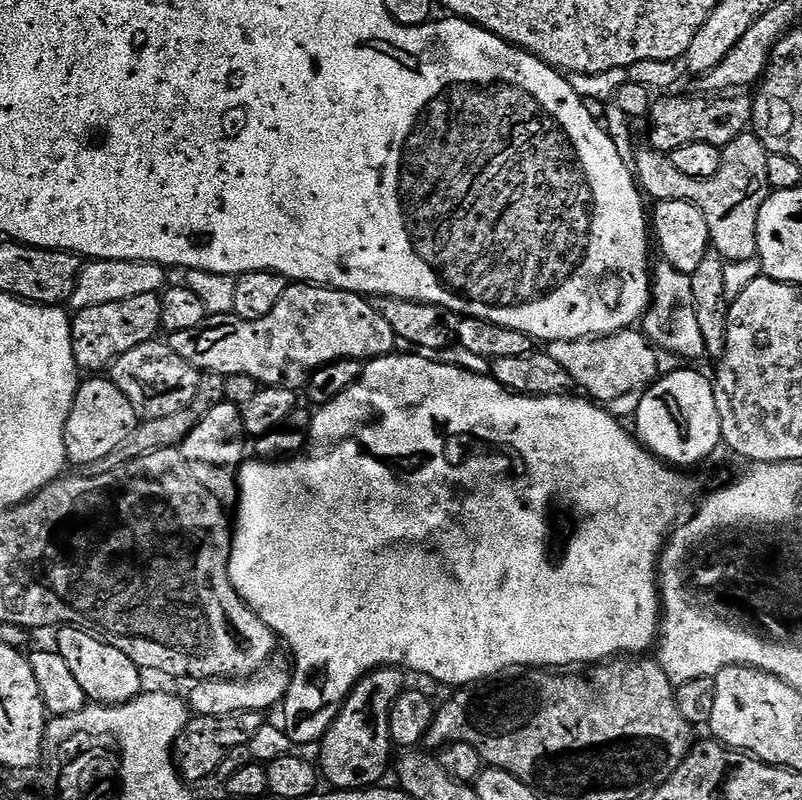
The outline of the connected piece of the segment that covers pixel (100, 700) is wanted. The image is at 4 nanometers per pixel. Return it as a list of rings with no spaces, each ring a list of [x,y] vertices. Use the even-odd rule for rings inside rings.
[[[64,626],[55,633],[55,651],[70,666],[70,674],[74,674],[78,686],[82,686],[85,697],[94,704],[124,704],[141,695],[140,676],[142,669],[122,650],[110,646],[100,637],[80,628]]]

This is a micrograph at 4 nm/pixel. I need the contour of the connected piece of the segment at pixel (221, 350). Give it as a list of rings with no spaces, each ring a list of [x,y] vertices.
[[[292,282],[270,314],[257,320],[243,320],[235,314],[212,314],[196,328],[171,333],[170,343],[173,350],[205,373],[217,372],[221,378],[248,376],[260,386],[303,385],[312,373],[335,360],[367,362],[378,356],[387,356],[395,349],[392,347],[398,344],[396,333],[390,322],[384,320],[381,309],[372,304],[375,303],[359,292],[343,292],[340,288]]]

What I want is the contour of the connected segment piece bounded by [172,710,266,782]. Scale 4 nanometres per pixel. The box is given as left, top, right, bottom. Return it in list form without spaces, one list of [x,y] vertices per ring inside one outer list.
[[[238,710],[238,714],[225,716],[193,715],[182,735],[176,739],[176,745],[172,747],[172,760],[180,777],[186,782],[204,780],[207,776],[215,777],[218,766],[222,766],[226,754],[230,754],[230,750],[247,748],[250,738],[254,738],[254,734],[262,730],[265,722],[265,713],[258,710]]]

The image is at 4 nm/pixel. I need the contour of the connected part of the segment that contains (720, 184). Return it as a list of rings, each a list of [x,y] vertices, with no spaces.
[[[751,130],[743,132],[738,138],[734,138],[734,142],[730,142],[725,146],[722,150],[722,166],[718,170],[718,174],[714,174],[714,178],[709,180],[690,178],[690,174],[682,174],[682,170],[678,170],[678,166],[674,166],[672,159],[665,153],[655,150],[647,151],[637,158],[636,164],[634,160],[634,175],[639,187],[649,197],[652,195],[653,201],[659,202],[665,198],[671,198],[685,200],[694,206],[698,206],[698,210],[702,210],[702,214],[706,214],[706,226],[710,226],[711,247],[725,262],[740,263],[757,259],[756,231],[758,230],[758,214],[770,195],[768,182],[768,157],[770,153],[764,147],[764,143],[756,137],[755,132]]]

